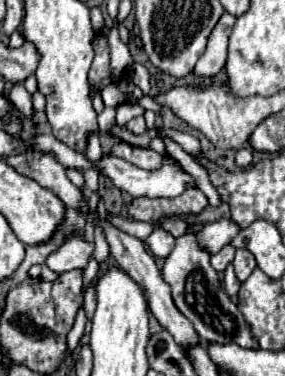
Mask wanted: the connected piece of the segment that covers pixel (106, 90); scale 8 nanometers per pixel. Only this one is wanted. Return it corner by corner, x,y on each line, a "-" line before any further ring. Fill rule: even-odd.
111,83
102,89
101,97
104,106
113,108
116,108
126,101
126,95
123,94
114,83

